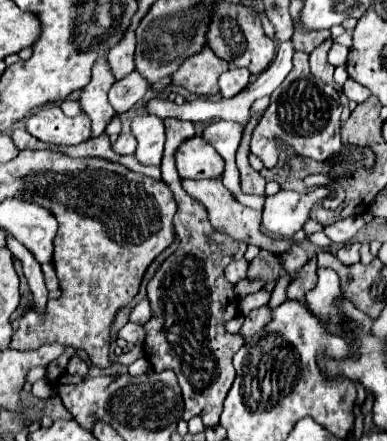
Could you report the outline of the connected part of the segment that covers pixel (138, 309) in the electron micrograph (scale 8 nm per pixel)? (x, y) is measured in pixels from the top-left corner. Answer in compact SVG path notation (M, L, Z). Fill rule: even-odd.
M142 299L138 305L132 307L132 311L130 311L130 321L132 321L132 323L146 323L146 321L150 319L150 315L152 315L150 303L148 303L148 299Z

